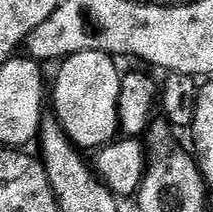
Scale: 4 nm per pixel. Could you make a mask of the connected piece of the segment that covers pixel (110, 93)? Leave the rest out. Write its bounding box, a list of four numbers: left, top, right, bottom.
[51,51,122,151]

